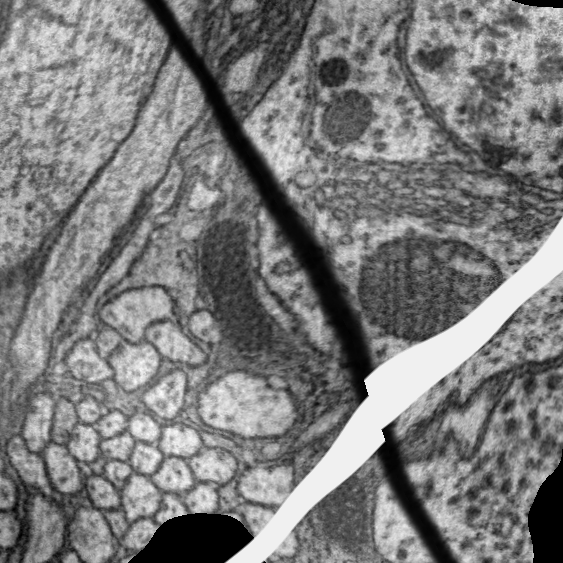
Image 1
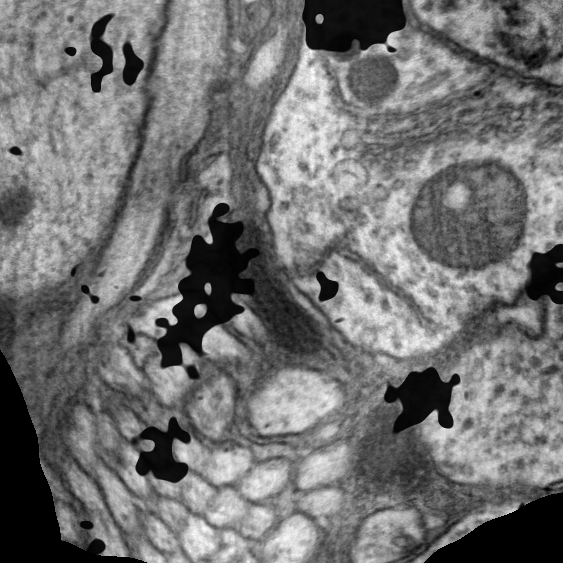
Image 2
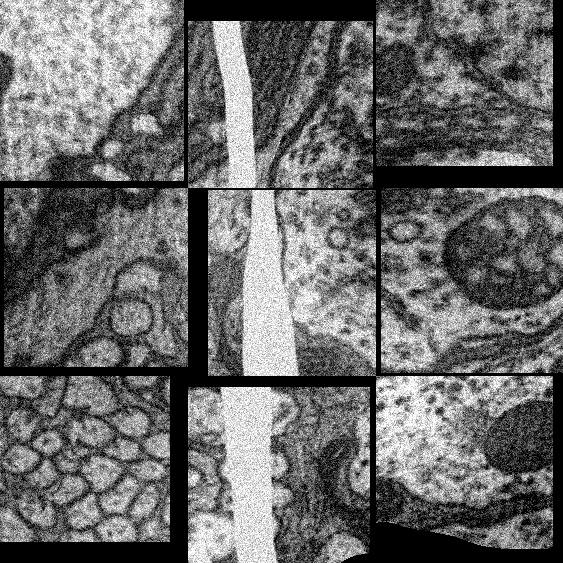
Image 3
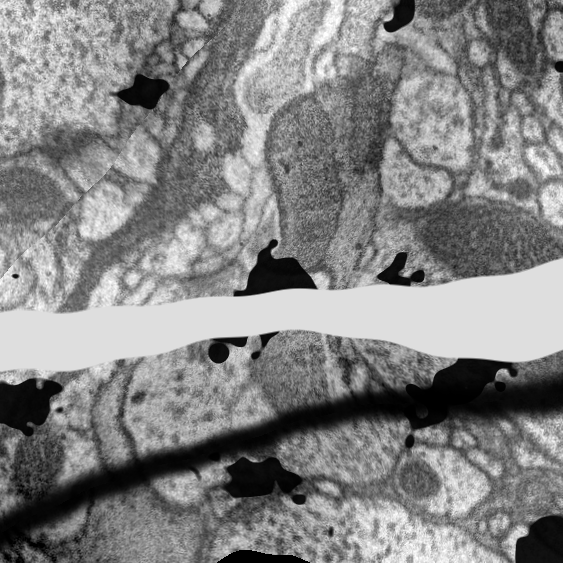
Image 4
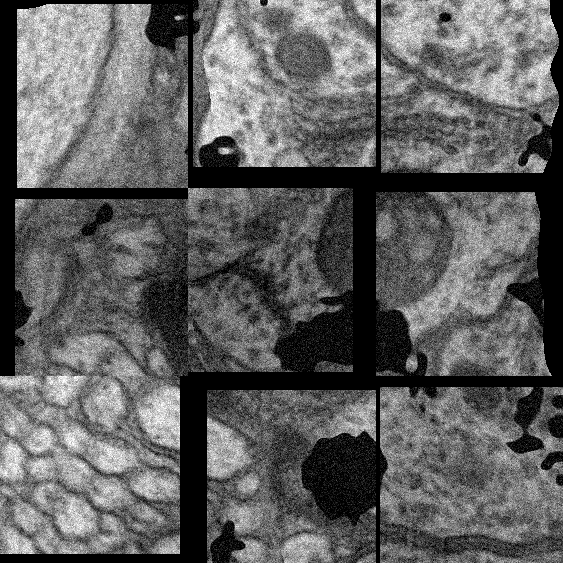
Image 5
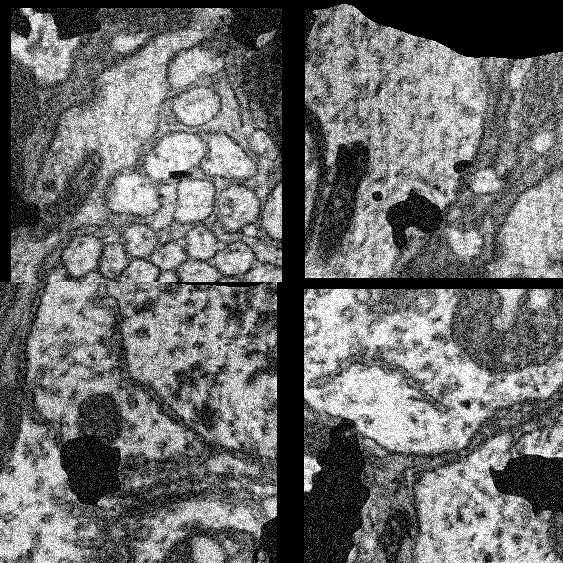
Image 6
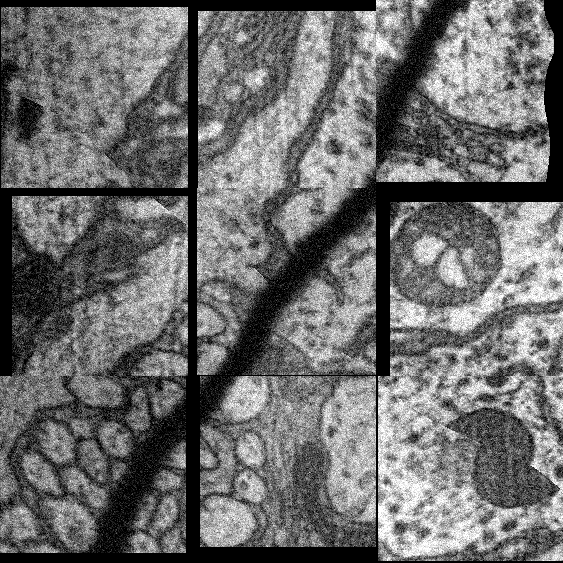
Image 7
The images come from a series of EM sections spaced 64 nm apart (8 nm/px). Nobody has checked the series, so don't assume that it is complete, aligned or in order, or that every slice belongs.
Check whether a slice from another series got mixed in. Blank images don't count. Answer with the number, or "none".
4

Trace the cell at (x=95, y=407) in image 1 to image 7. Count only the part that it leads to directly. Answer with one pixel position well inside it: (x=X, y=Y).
(x=117, y=441)

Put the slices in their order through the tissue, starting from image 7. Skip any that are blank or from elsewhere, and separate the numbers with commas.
7, 3, 6, 5, 2, 1

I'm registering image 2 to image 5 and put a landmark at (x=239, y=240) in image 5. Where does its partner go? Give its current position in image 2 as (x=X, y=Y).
(x=328, y=221)

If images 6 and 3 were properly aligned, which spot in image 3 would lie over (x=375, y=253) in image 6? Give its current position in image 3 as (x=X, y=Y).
(x=36, y=166)

